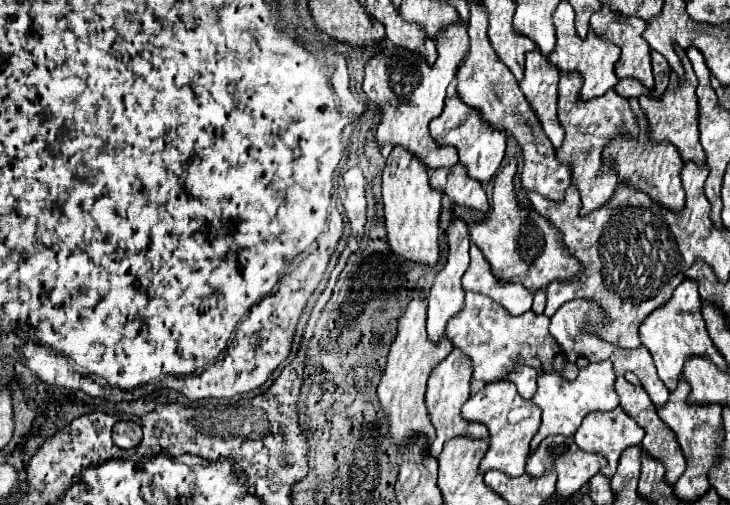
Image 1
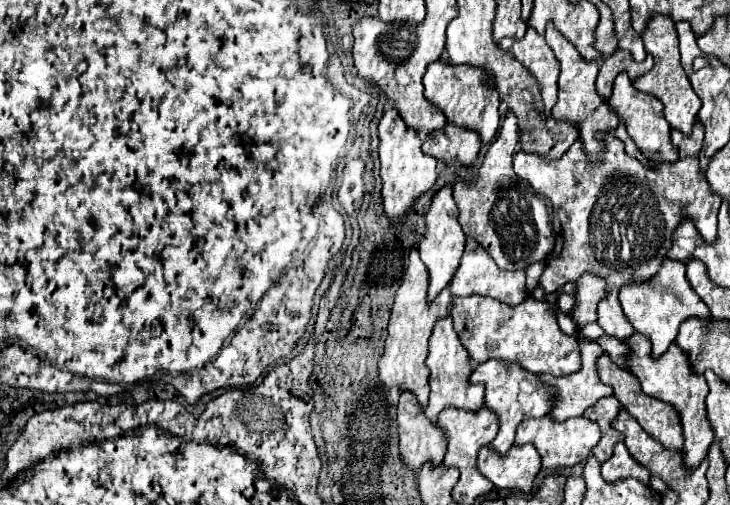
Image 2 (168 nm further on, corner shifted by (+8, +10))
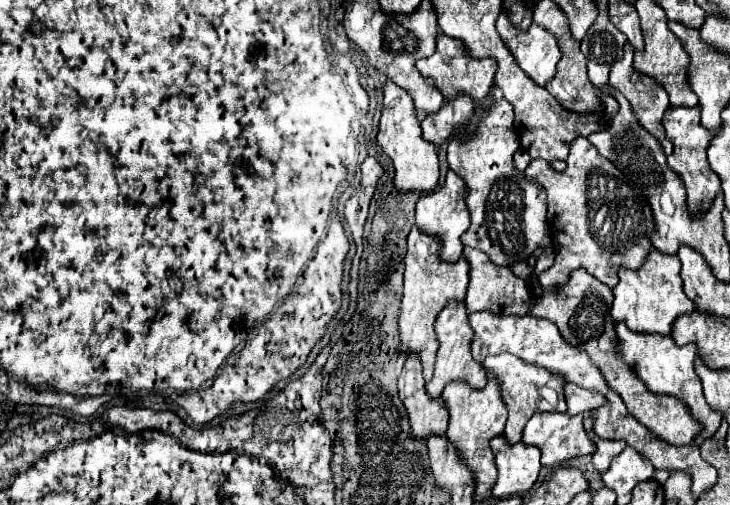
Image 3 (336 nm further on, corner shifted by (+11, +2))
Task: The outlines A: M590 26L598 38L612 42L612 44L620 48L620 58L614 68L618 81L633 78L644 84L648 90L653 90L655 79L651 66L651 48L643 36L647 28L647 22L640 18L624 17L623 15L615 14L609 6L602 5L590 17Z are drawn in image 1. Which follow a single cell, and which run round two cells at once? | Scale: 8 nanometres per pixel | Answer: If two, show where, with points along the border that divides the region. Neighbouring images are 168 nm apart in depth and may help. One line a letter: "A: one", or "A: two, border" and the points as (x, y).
A: one

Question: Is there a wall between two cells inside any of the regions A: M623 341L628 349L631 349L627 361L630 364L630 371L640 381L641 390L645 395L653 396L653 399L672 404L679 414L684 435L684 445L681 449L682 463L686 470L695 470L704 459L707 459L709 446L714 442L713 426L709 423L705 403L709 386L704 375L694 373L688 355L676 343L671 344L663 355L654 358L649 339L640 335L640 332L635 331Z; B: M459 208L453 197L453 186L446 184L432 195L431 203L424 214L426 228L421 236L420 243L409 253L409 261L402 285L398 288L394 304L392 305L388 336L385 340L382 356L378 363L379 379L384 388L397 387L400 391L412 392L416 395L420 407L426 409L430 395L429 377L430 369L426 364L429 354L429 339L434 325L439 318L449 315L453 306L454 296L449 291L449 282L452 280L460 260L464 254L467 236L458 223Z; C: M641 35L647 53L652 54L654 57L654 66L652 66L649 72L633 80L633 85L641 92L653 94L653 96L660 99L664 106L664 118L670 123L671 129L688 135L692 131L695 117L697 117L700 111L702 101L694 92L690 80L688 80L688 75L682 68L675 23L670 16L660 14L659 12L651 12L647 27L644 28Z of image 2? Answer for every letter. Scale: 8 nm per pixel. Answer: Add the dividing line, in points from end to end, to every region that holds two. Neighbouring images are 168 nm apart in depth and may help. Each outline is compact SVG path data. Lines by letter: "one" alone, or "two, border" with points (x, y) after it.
A: one
B: two, border (417, 247), (418, 255), (428, 273), (427, 296), (430, 299), (434, 298), (447, 286)
C: one

